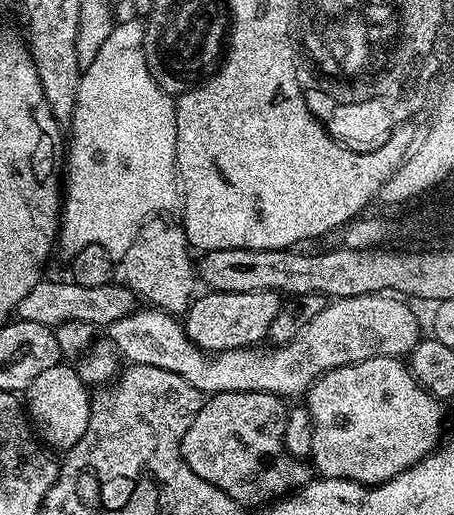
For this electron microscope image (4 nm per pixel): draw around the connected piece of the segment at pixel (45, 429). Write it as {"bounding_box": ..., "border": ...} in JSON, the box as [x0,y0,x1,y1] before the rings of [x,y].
{"bounding_box":[23,363,90,451],"border":[[[69,363],[47,367],[47,371],[31,379],[28,389],[23,393],[23,404],[36,436],[50,450],[68,451],[76,447],[79,439],[83,439],[89,426],[90,400],[90,386],[80,378],[78,370]]]}

